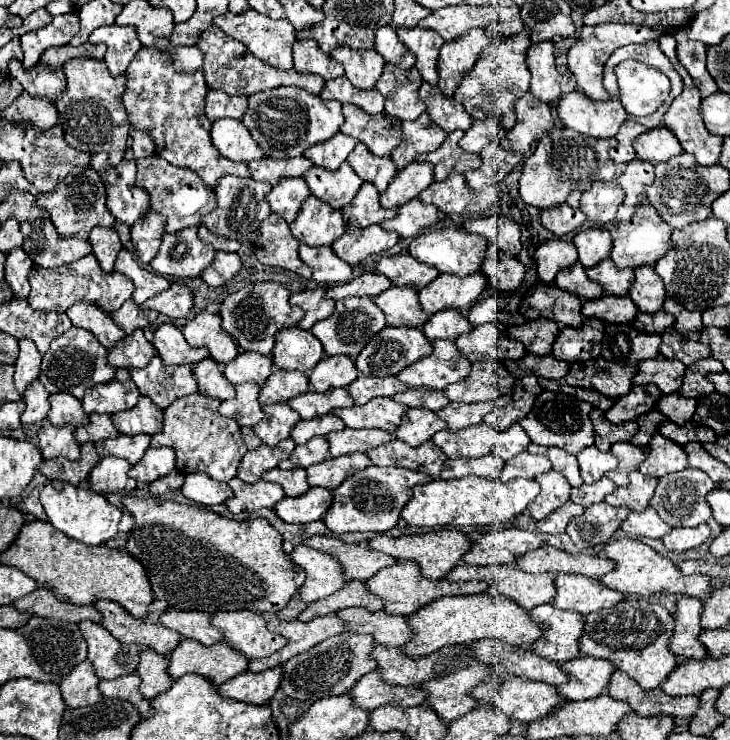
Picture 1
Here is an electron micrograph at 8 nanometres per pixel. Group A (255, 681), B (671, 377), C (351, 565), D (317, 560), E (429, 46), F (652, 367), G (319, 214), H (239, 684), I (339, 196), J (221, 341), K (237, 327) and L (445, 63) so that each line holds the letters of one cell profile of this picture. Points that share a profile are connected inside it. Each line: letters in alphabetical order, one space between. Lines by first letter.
A H
B F
C
D
E
G
I
J
K
L

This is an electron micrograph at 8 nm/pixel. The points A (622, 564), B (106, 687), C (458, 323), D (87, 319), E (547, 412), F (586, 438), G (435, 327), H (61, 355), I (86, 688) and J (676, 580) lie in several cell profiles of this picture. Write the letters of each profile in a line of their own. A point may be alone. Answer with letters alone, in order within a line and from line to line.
A J
B
C G
D
E F
H
I

